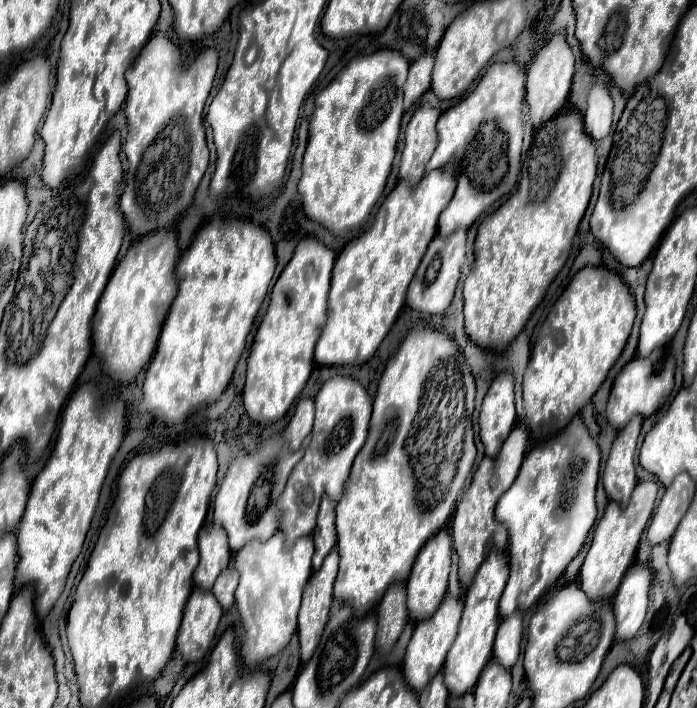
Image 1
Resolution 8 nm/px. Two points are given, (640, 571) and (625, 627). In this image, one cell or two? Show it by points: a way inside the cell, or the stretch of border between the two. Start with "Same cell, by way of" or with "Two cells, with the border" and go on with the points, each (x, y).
Same cell, by way of (632, 619)

